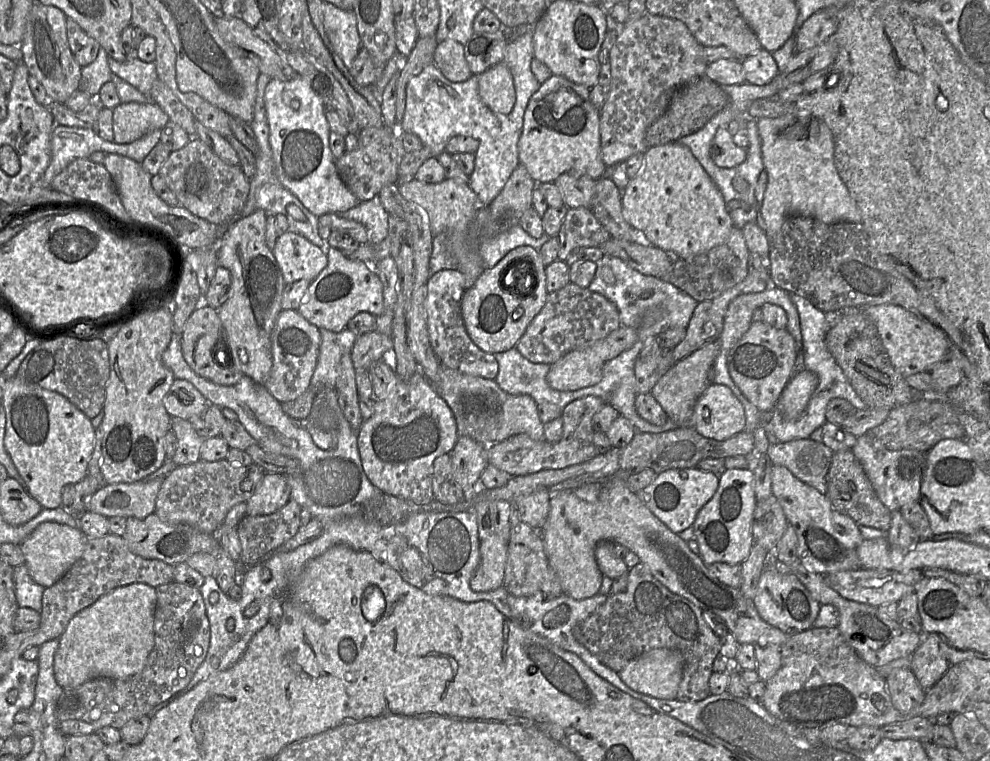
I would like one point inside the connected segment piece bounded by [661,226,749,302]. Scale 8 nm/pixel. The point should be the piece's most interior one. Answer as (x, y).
(706, 276)

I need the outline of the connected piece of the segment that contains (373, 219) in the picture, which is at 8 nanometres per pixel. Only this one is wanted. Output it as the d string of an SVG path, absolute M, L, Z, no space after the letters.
M379 195L358 203L339 216L359 222L366 228L368 241L364 244L376 245L388 236L388 213L383 208Z

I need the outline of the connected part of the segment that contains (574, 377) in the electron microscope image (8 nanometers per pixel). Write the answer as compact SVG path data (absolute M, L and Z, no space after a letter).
M621 326L603 340L591 346L568 352L557 362L550 365L546 377L549 386L558 391L574 391L598 383L601 380L601 369L604 363L630 349L637 339L638 334L634 328Z

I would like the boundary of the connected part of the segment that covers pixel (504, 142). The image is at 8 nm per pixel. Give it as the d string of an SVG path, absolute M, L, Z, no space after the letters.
M532 30L511 40L505 49L503 63L511 71L516 91L516 102L509 115L495 114L482 102L478 91L479 75L473 74L464 82L452 82L442 74L434 63L431 63L419 75L412 77L407 84L405 111L400 128L405 133L412 133L418 136L423 146L427 147L435 158L444 152L446 144L454 136L468 136L478 141L478 149L475 153L475 167L473 173L469 176L469 186L476 194L481 206L487 206L500 194L512 173L520 164L518 142L522 134L525 110L531 96L541 86L531 71L533 58Z

